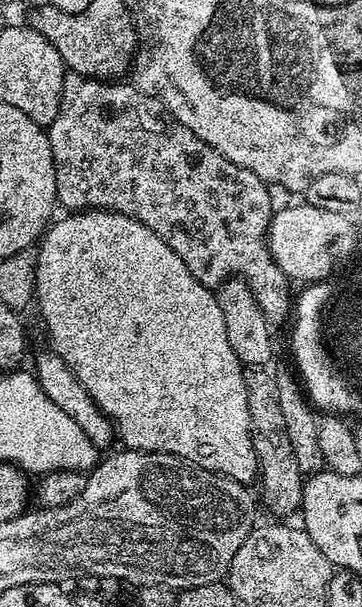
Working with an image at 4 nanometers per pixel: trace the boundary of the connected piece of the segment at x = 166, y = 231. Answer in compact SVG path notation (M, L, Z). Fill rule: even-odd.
M65 74L64 92L58 109L58 117L54 117L54 121L46 129L50 149L54 157L57 204L68 213L77 211L113 211L146 225L146 229L154 229L154 233L158 233L158 237L162 237L162 241L166 241L166 245L170 245L170 249L174 249L174 253L178 253L178 257L182 257L186 269L190 269L192 276L202 286L217 289L228 279L234 277L242 279L249 287L250 293L253 294L254 301L261 307L266 323L269 325L275 325L275 323L287 324L293 314L294 291L288 288L290 280L288 276L282 273L282 269L274 261L272 251L268 247L268 226L271 225L273 217L267 192L268 184L263 183L254 173L250 173L250 169L246 169L242 165L234 165L226 156L220 154L216 148L206 145L206 141L202 141L202 137L198 137L190 129L186 129L186 125L182 125L175 117L169 115L167 110L155 98L145 95L139 86L132 84L131 87L130 84L124 82L128 81L105 81L102 79L89 79L87 75Z

